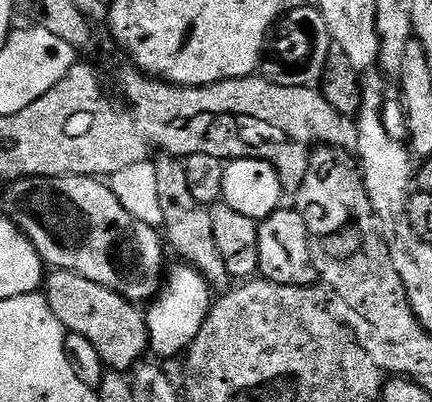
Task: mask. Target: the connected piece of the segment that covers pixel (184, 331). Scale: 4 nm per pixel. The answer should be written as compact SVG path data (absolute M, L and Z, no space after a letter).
M178 263L171 273L169 270L165 274L164 284L158 290L160 290L158 298L156 293L149 302L150 310L147 308L144 313L146 327L150 331L150 349L158 357L185 354L196 339L206 314L210 311L212 290L202 276L185 263Z

